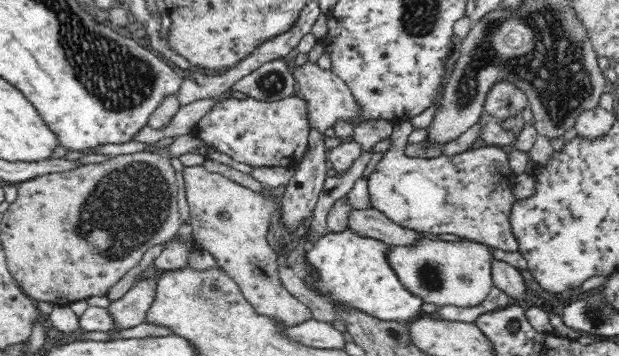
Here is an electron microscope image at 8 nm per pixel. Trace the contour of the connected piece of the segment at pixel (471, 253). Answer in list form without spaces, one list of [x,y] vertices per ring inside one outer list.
[[[422,238],[411,246],[390,245],[389,264],[397,274],[401,284],[413,294],[418,294],[424,302],[439,306],[477,306],[493,288],[492,250],[467,239],[445,241]]]

